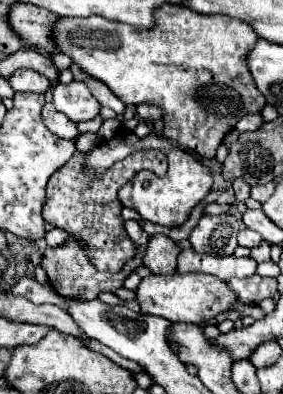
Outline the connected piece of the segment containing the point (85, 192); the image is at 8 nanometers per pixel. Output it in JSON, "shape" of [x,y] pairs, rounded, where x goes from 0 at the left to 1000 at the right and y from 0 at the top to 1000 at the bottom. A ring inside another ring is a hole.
{"shape":[[[269,383],[226,424],[212,424],[170,459],[163,475],[163,515],[155,515],[155,561],[184,576],[212,576],[233,591],[247,591],[261,607],[283,607],[290,627],[311,632],[304,652],[325,662],[325,673],[346,688],[389,688],[410,693],[438,678],[445,662],[459,662],[481,642],[473,617],[445,596],[438,556],[424,551],[431,515],[417,505],[417,480],[452,464],[488,434],[537,429],[551,434],[551,414],[572,414],[587,404],[558,383],[481,383],[452,393],[438,409],[403,414],[382,434],[367,434],[360,449],[318,454],[297,444],[304,429],[304,388]]]}

